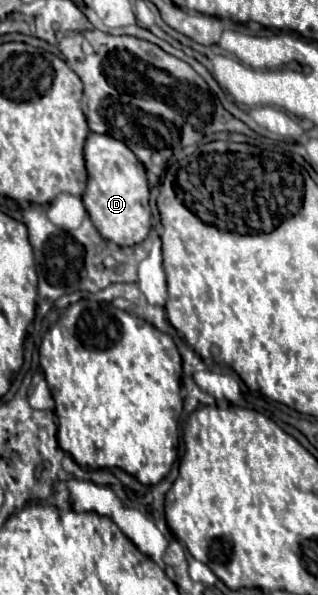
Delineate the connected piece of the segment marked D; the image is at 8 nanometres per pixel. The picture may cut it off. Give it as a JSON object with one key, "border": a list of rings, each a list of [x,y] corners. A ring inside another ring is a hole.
{"border":[[[98,133],[88,135],[84,145],[84,159],[88,169],[88,185],[82,201],[98,233],[106,237],[106,241],[114,241],[122,247],[142,243],[148,237],[152,219],[144,165],[140,165],[138,157],[122,141]]]}

